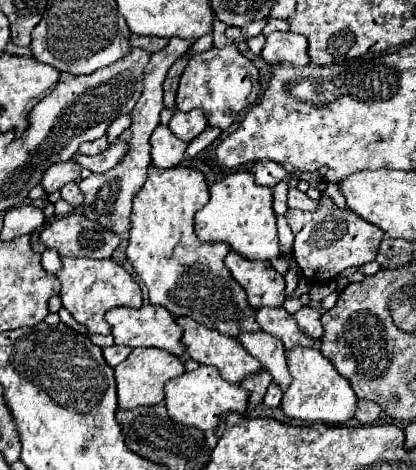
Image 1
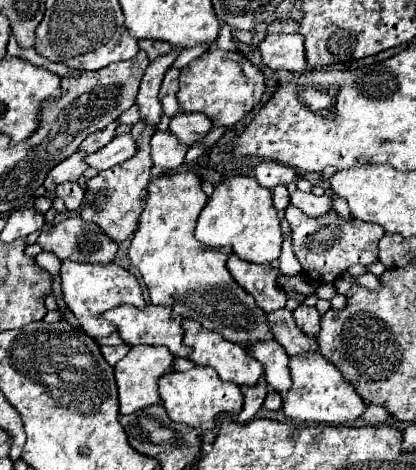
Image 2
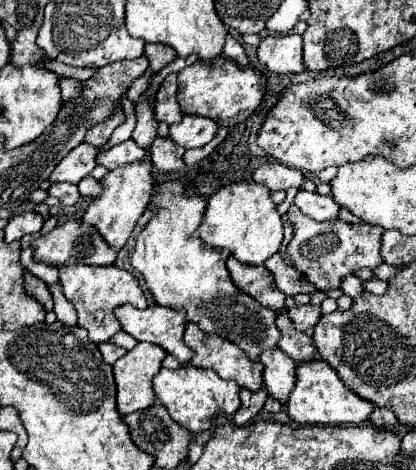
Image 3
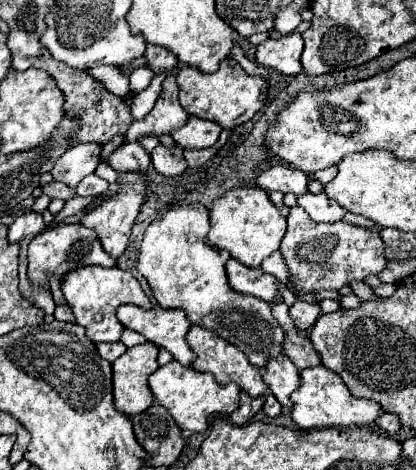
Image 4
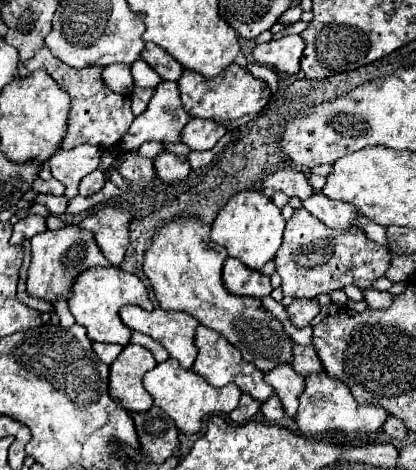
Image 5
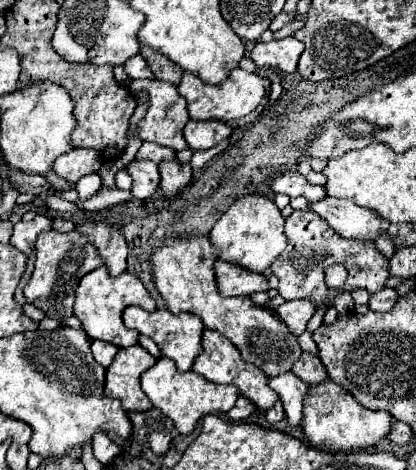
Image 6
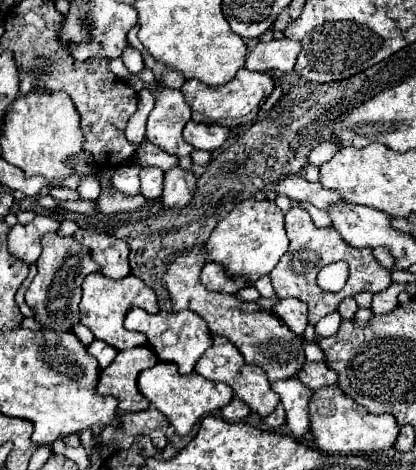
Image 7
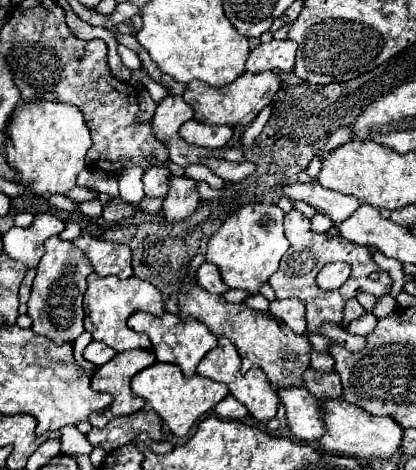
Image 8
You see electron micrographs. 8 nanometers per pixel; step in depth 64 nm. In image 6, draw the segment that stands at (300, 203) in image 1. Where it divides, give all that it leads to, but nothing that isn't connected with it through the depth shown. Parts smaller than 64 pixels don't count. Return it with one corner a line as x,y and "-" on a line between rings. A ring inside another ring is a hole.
326,198
318,202
308,202
308,206
344,238
366,242
374,240
382,232
382,228
386,228
386,222
382,218
372,214
368,208
356,206
352,200

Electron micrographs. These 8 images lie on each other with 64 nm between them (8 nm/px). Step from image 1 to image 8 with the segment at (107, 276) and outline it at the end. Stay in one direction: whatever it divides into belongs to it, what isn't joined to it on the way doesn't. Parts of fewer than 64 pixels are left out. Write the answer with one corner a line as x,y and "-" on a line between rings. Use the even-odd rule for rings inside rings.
94,272
86,278
86,282
88,282
88,288
86,288
83,299
84,328
94,336
94,340
106,342
110,348
114,348
118,352
134,350
134,348
152,348
148,336
138,334
138,332
130,332
130,328
126,326
126,320
136,310
144,310
144,312
158,314
158,316
164,314
164,304
162,304
160,290
154,288
150,282
140,280
136,276
120,280
116,276
102,278
102,276
96,276
96,272

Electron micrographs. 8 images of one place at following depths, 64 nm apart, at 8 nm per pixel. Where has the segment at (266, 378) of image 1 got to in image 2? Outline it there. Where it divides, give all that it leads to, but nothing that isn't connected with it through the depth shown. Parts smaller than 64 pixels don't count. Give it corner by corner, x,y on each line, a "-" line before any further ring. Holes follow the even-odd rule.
262,378
256,386
242,386
242,394
244,394
244,408
238,414
238,422
248,422
262,408
262,402
268,394
268,384

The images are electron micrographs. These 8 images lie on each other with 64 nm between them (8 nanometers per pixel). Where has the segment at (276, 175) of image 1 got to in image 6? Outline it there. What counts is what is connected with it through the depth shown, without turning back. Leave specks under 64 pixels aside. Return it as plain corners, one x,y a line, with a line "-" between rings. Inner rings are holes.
288,170
280,176
276,176
272,180
270,188
272,188
272,192
280,192
280,194
286,194
290,198
304,196
308,202
326,198
326,192
322,186
312,186
300,172
294,172
294,170

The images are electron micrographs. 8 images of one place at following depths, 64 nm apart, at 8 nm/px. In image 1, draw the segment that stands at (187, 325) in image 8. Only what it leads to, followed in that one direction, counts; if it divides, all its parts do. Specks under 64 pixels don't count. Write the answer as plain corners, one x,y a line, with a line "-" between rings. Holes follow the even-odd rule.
142,306
142,308
110,308
106,312
106,322
112,326
114,344
124,344
130,348
146,346
146,348
162,348
174,356
182,356
184,348
180,344
182,328
176,324
174,316
162,306

